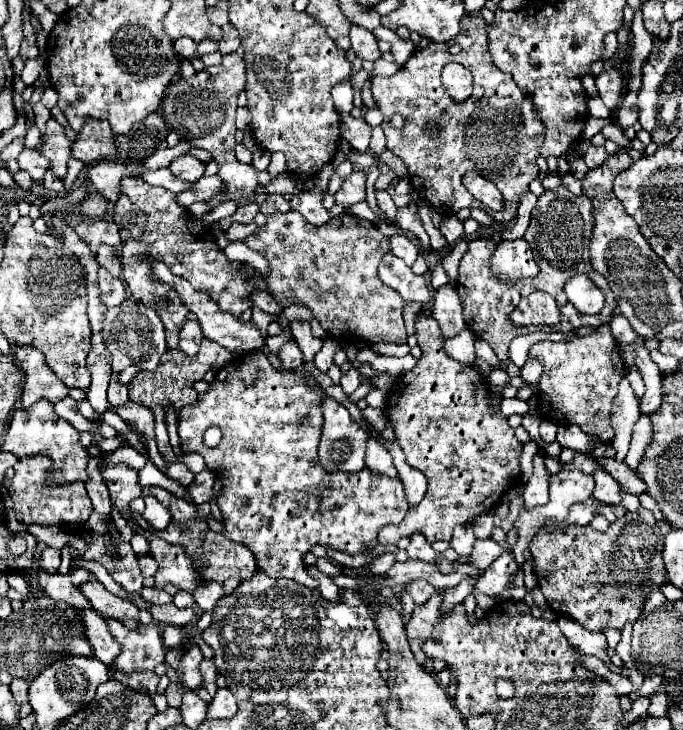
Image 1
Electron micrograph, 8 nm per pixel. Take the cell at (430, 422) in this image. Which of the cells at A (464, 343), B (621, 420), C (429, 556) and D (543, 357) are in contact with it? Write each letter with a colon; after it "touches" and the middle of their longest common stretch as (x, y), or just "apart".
A: touches (451, 358)
B: apart
C: touches (423, 535)
D: apart

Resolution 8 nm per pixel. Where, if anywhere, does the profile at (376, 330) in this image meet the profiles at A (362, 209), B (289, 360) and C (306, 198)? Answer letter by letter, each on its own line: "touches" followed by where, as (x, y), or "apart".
A: touches (361, 217)
B: apart
C: touches (309, 221)

